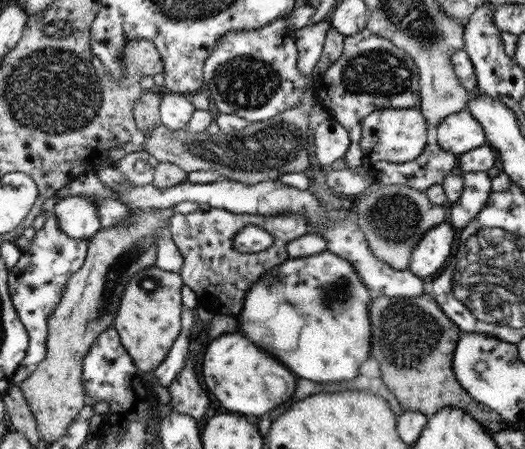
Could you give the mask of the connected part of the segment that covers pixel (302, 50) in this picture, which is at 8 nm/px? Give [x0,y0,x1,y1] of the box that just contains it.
[296,20,330,76]

